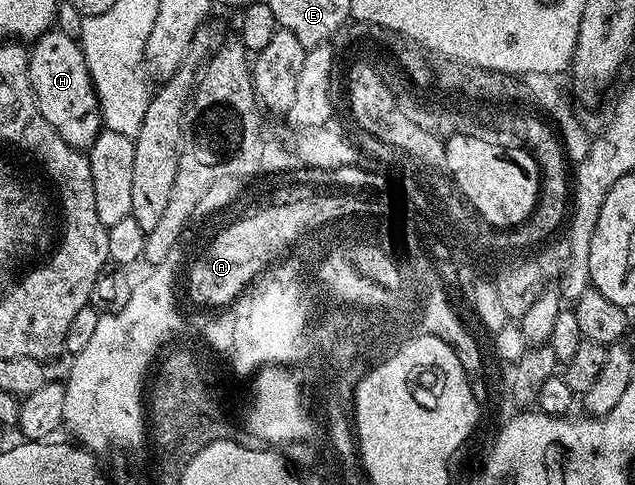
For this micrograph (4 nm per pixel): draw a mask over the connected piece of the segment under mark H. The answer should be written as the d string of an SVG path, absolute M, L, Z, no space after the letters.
M48 31L30 46L27 58L29 83L37 99L37 107L45 119L74 149L90 150L97 135L104 128L103 111L91 82L89 67L85 63L83 47L78 40L58 32Z

